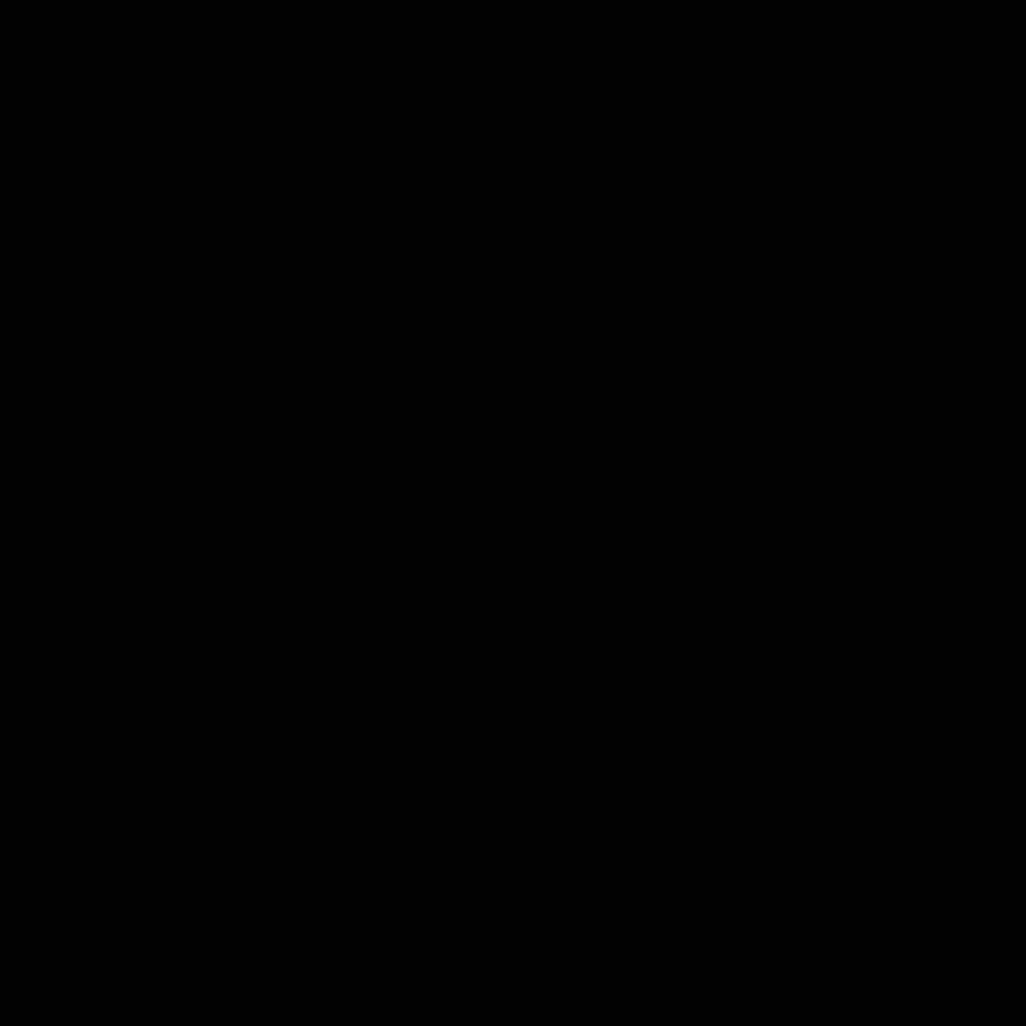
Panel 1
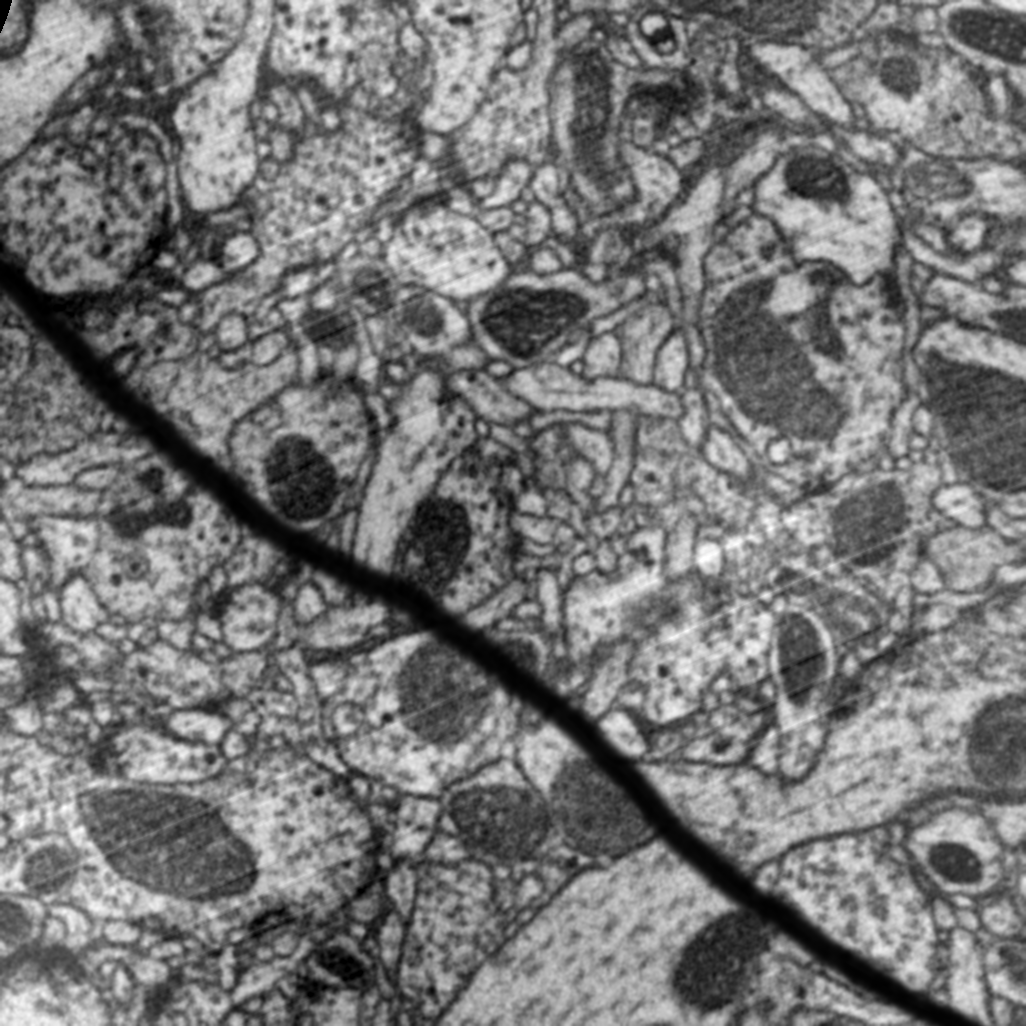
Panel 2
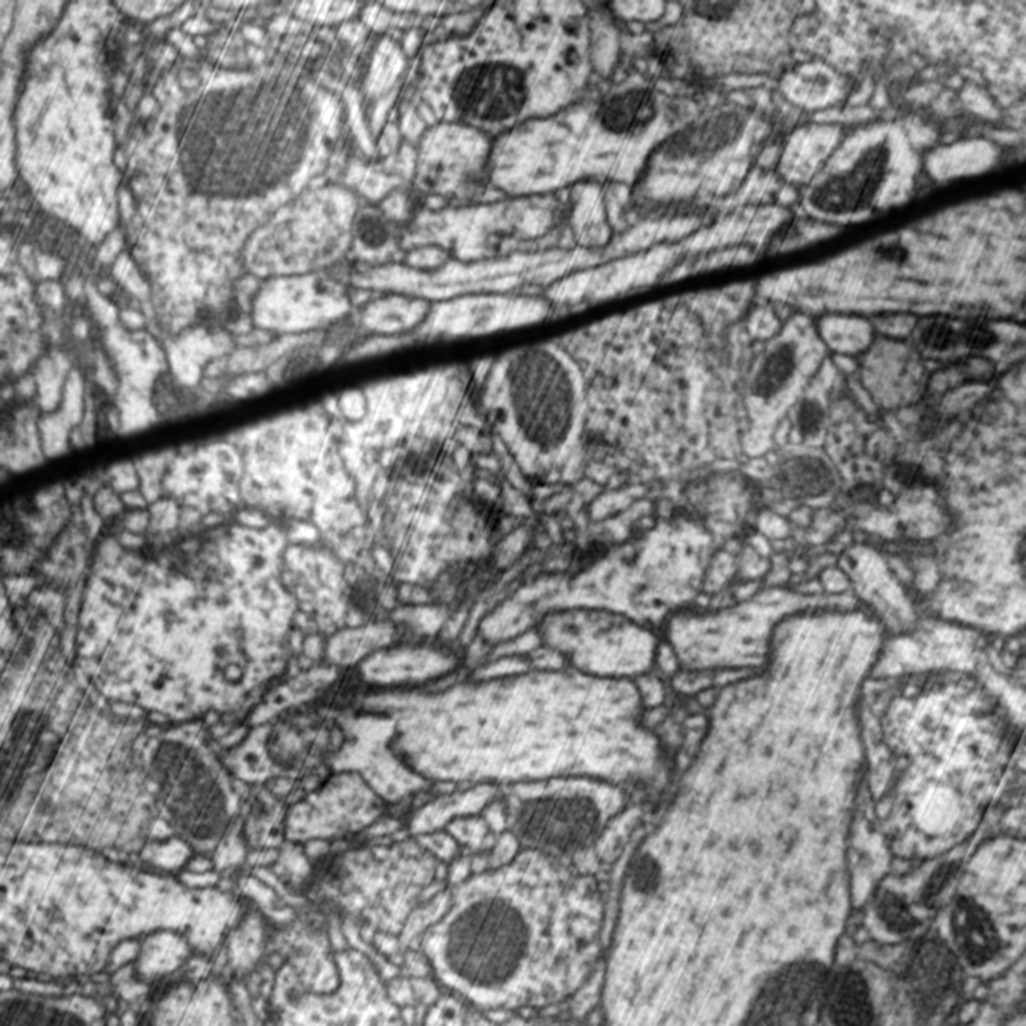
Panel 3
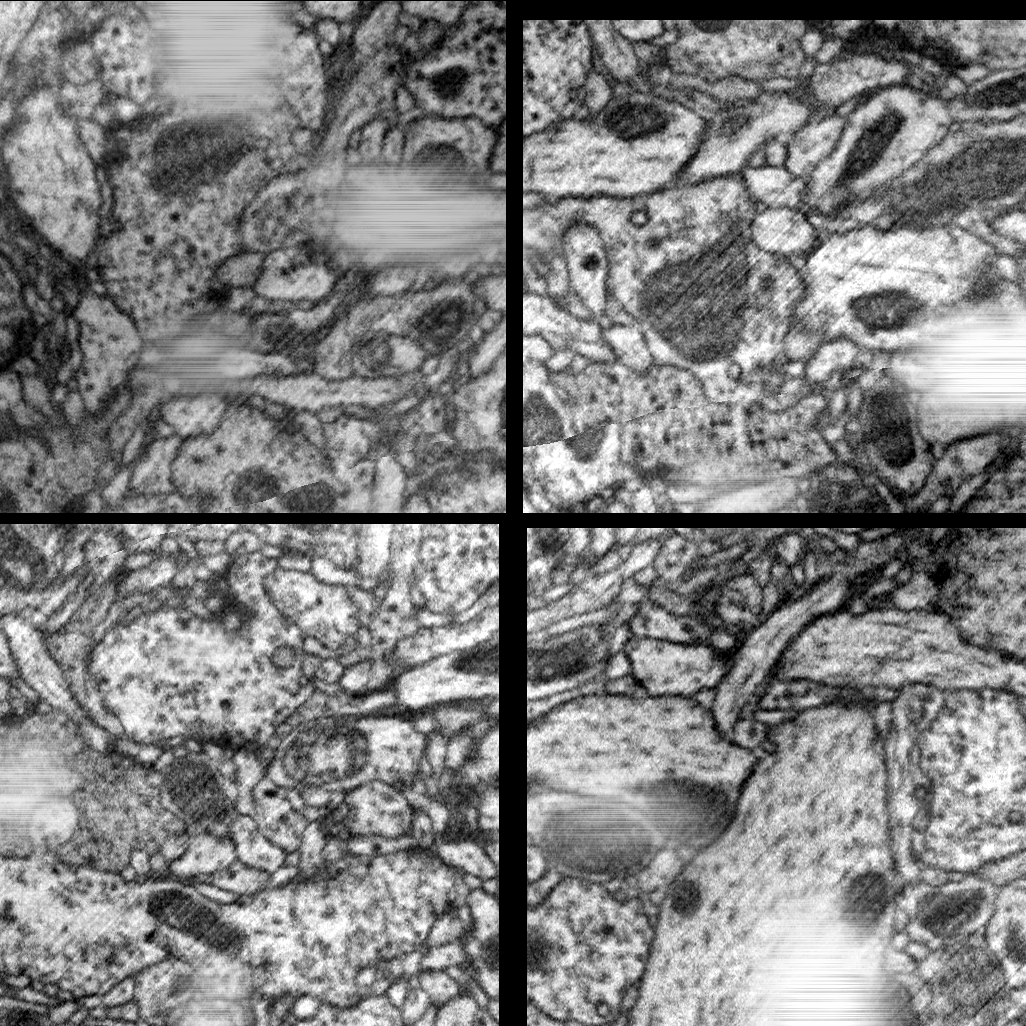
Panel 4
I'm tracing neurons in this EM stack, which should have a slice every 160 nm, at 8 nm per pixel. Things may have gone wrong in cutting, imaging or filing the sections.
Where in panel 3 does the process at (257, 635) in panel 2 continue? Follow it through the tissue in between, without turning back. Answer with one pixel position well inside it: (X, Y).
(157, 634)

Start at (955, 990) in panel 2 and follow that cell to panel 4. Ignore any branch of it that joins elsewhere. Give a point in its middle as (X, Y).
(883, 647)

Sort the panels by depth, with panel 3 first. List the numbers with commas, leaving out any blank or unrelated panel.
3, 4, 2

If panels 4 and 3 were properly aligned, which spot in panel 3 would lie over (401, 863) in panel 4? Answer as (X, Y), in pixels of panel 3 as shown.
(392, 852)

